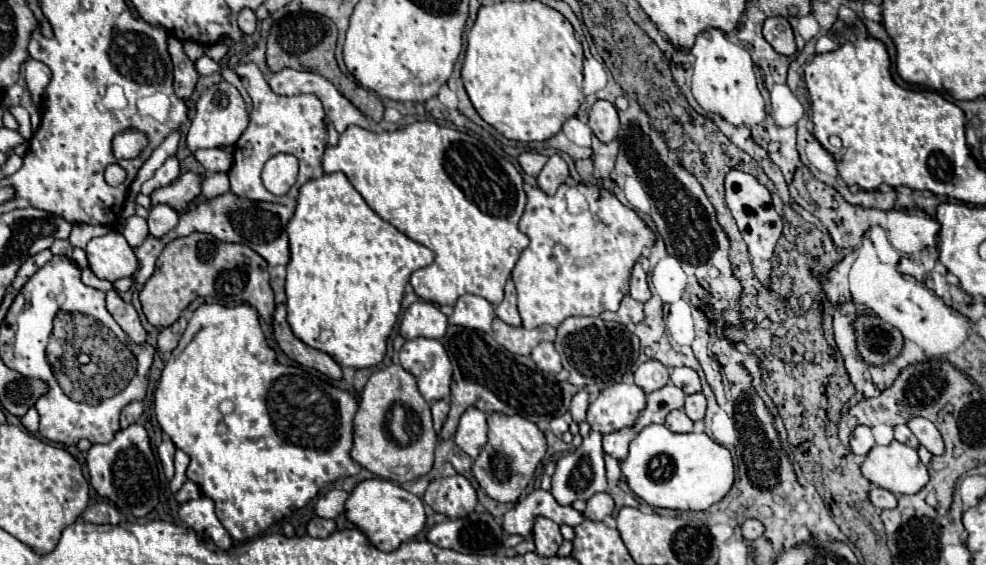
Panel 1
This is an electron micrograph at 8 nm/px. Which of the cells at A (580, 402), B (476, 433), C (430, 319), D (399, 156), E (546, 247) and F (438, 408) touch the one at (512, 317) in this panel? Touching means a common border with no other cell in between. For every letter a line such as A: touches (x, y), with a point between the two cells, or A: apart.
A: apart
B: apart
C: apart
D: touches (503, 292)
E: touches (517, 301)
F: apart

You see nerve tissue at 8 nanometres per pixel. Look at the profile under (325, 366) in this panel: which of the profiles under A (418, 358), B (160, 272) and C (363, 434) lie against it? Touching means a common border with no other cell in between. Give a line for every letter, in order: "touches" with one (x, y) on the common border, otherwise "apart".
A: apart
B: touches (272, 315)
C: apart

